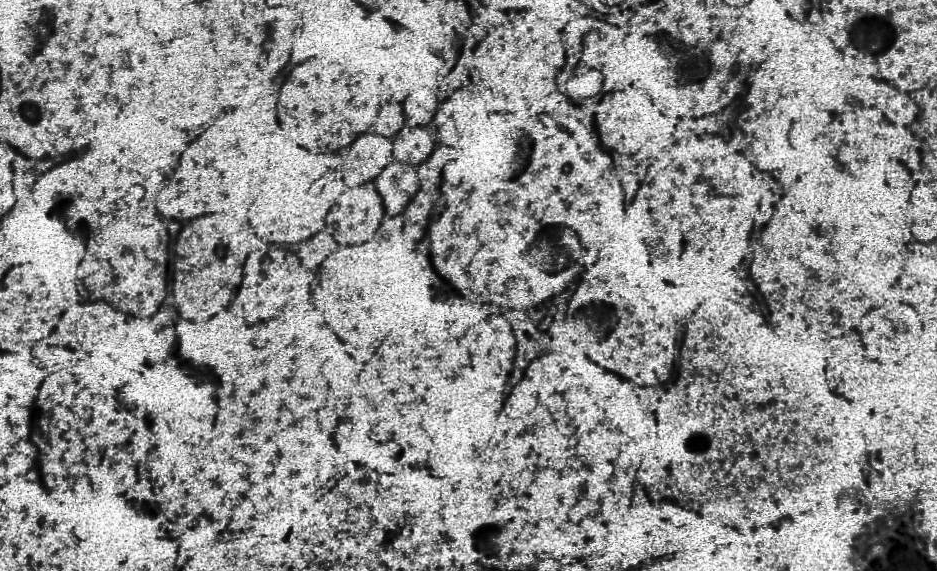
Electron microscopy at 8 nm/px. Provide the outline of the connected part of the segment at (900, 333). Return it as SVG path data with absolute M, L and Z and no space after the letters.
M889 300L889 302L883 302L883 304L871 308L859 320L857 344L863 348L865 356L871 360L899 362L913 350L919 336L921 336L921 322L915 314L913 306L907 302L901 302L901 300Z

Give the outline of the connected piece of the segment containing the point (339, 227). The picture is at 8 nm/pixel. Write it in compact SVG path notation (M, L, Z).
M371 182L357 184L351 188L345 188L343 194L329 208L329 214L325 218L325 232L329 232L329 236L333 236L333 240L337 240L337 244L341 246L363 244L375 236L381 216L383 216L383 204L381 204L381 194L377 192L377 188L373 188Z

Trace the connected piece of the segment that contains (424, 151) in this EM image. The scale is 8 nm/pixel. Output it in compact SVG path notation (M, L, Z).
M403 126L393 138L393 158L409 164L419 164L429 156L435 142L425 126Z

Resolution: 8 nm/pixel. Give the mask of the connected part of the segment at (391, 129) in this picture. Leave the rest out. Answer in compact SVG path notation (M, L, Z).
M381 102L377 120L373 120L373 128L377 134L391 138L401 126L405 124L405 116L401 112L401 104L393 104L393 102Z

